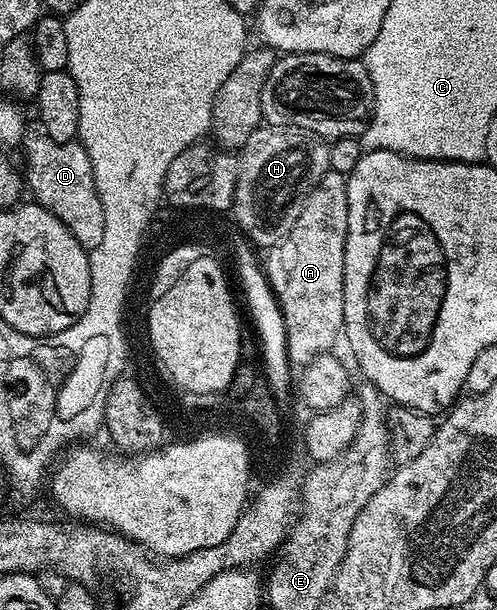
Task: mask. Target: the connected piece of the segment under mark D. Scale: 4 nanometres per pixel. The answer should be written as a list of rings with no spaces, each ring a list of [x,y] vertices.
[[[36,121],[29,122],[25,126],[23,147],[24,163],[28,166],[26,187],[30,195],[32,191],[31,198],[35,202],[41,203],[46,209],[50,209],[50,213],[54,213],[54,217],[58,217],[58,221],[62,221],[62,225],[66,225],[66,229],[70,229],[70,233],[74,233],[74,239],[78,241],[78,245],[82,245],[85,251],[92,252],[102,241],[102,233],[106,230],[106,217],[102,209],[102,201],[98,197],[98,189],[94,185],[94,173],[86,149],[78,141],[71,143],[54,141],[54,137],[47,135],[44,128]]]

